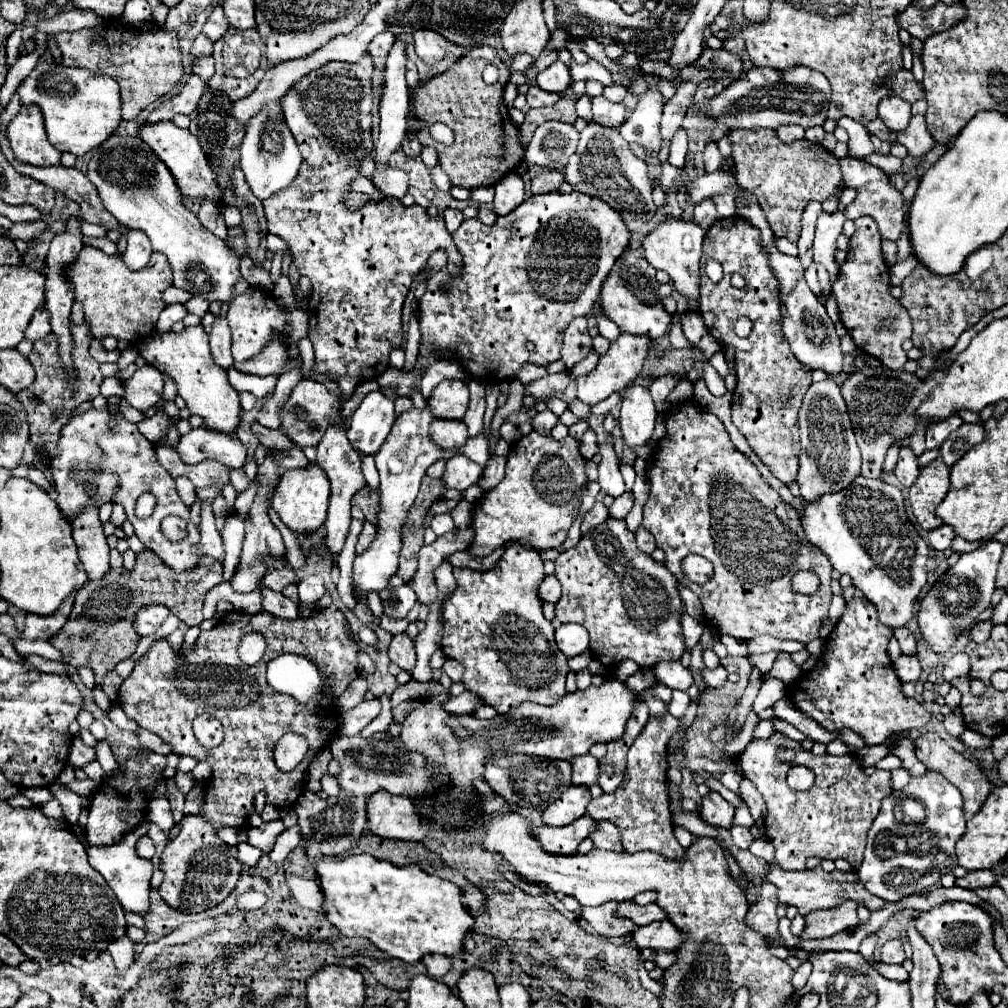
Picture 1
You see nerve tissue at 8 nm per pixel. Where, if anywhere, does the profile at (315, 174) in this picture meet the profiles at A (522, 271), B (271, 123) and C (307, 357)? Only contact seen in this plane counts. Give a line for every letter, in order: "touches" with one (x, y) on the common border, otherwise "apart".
A: touches (446, 258)
B: touches (298, 147)
C: touches (313, 349)

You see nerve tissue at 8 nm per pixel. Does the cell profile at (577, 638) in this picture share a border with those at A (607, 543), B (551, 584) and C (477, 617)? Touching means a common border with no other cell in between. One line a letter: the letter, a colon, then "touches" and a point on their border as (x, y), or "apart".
A: touches (585, 630)
B: apart
C: touches (558, 646)

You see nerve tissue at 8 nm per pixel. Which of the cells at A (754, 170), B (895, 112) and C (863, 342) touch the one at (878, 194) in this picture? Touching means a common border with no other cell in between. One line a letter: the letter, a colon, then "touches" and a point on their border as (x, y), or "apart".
A: touches (840, 173)
B: apart
C: touches (873, 220)

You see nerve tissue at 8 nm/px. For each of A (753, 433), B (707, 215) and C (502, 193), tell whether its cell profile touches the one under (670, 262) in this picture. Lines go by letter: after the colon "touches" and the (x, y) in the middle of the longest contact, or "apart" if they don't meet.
A: touches (699, 272)
B: touches (699, 224)
C: apart

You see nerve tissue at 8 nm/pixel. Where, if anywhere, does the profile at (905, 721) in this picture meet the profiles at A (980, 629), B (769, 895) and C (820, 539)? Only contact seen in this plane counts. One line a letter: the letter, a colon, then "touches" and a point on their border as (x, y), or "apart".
A: apart
B: apart
C: touches (877, 613)

